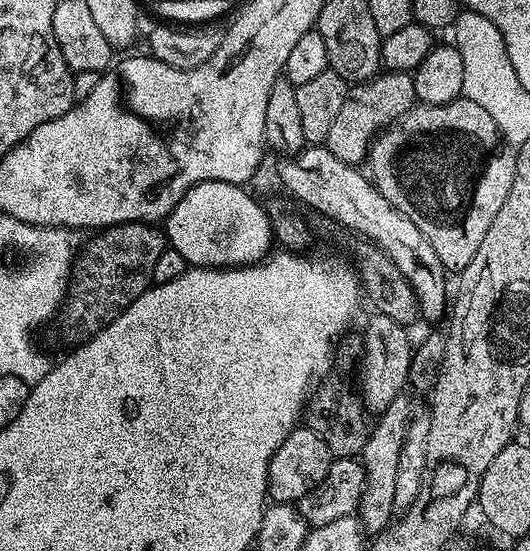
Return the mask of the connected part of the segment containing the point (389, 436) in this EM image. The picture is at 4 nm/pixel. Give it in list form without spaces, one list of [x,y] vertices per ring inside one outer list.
[[[403,395],[392,399],[392,403],[388,403],[384,412],[377,414],[370,431],[370,437],[360,454],[360,460],[366,472],[366,486],[362,492],[356,516],[362,522],[363,530],[370,535],[381,533],[387,525],[391,524],[396,513],[394,508],[396,466],[400,464],[400,451],[404,447],[406,428],[409,427],[412,420],[408,397]]]

